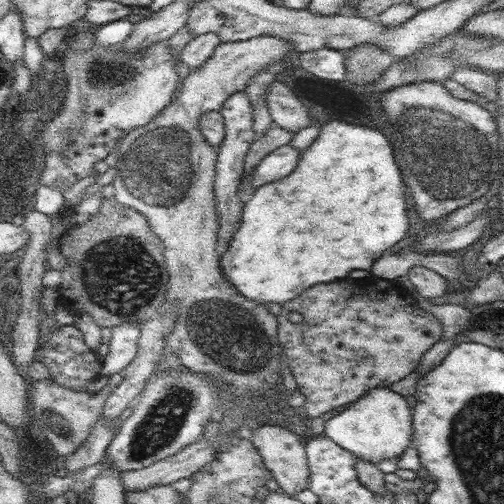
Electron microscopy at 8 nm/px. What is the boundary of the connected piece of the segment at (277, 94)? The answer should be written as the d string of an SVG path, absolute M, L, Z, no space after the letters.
M275 81L267 93L268 109L275 125L297 133L317 122L310 117L310 110L302 104L286 84Z

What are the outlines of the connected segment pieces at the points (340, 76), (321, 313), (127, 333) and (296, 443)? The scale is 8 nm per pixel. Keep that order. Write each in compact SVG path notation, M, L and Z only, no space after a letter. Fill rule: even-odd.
M320 48L302 52L300 55L301 66L315 77L326 81L341 82L345 80L346 66L344 54L332 48Z
M374 274L364 279L346 277L312 286L294 300L283 303L281 313L276 317L283 363L292 370L297 391L306 397L303 407L310 418L318 418L344 404L350 405L372 388L390 387L405 379L416 370L432 345L442 338L442 323L410 286L398 279L386 280ZM290 312L299 312L304 320L297 324L291 322L288 319Z
M143 322L120 324L112 329L112 338L109 340L109 350L105 358L101 358L102 369L100 376L111 376L123 371L132 360L135 360L138 350L138 337L142 331Z
M261 424L251 433L251 441L264 460L264 466L270 470L272 479L290 496L308 488L310 470L305 445L301 442L300 434L286 427L272 424Z

